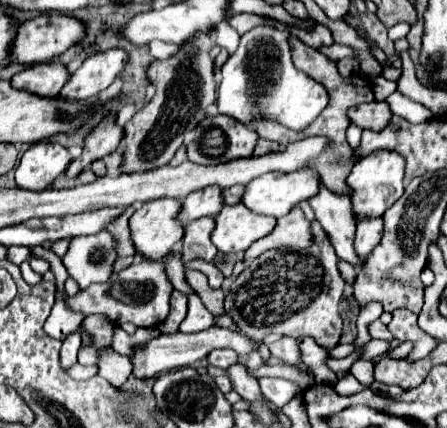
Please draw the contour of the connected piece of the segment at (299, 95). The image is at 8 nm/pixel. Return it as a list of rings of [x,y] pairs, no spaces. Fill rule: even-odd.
[[[269,26],[253,28],[241,36],[239,48],[221,68],[221,82],[217,88],[219,114],[227,114],[245,124],[263,114],[279,120],[291,130],[303,130],[321,114],[329,102],[329,94],[319,82],[293,66],[287,38],[287,32]]]

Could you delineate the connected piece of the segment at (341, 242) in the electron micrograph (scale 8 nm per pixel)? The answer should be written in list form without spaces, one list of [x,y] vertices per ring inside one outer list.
[[[321,186],[321,192],[309,200],[315,210],[315,218],[321,222],[323,230],[329,234],[331,244],[339,260],[345,260],[353,266],[361,266],[361,258],[355,254],[355,210],[351,210],[351,200],[347,196],[337,196]]]

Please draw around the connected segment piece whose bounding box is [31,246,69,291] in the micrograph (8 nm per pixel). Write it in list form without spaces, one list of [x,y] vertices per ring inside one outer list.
[[[42,246],[37,248],[31,248],[33,254],[39,258],[44,258],[50,263],[50,270],[54,274],[56,279],[56,290],[64,291],[65,280],[69,277],[65,267],[63,266],[62,260],[53,251],[46,250]]]

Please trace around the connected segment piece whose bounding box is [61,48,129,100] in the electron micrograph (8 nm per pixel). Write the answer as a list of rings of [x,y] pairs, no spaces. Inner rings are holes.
[[[111,48],[107,52],[91,54],[83,62],[83,66],[71,74],[67,86],[63,86],[61,90],[61,96],[83,100],[99,94],[117,78],[117,74],[127,64],[127,58],[129,58],[127,52],[121,48]]]

